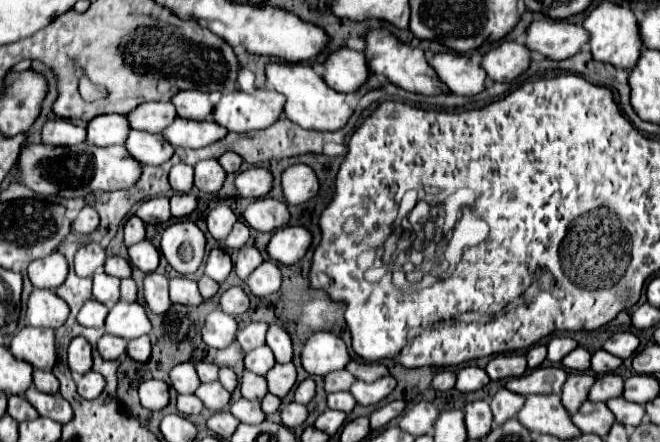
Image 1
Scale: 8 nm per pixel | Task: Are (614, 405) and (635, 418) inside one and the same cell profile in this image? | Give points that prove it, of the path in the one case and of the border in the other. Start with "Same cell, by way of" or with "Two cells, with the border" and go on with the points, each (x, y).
Same cell, by way of (627, 410)

